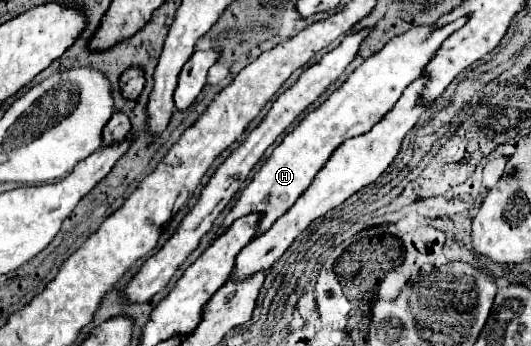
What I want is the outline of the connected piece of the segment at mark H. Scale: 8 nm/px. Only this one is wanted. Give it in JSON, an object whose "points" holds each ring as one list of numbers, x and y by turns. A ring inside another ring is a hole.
{"points":[[457,19,441,29,429,27,415,27,395,39,391,39,379,53,365,59,349,77,347,81,337,87,329,99,315,111,307,113,305,119,285,135,283,143,277,145,271,153,271,157,265,161,265,165,255,173,253,181,243,189,237,205,231,209,231,213,223,219,219,225,215,237,225,233,229,225,249,213,259,215,259,233,261,235,267,227,271,227,297,199,299,195,311,185,313,177,319,173,319,169,327,163,331,153,349,137,357,137,367,133,375,123,379,123,387,111,393,109,401,93,407,89,411,81,419,77,423,67,431,61,435,51,441,47,441,43,457,31,465,19]]}

